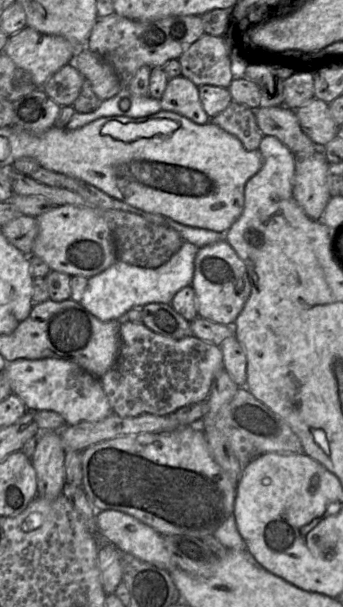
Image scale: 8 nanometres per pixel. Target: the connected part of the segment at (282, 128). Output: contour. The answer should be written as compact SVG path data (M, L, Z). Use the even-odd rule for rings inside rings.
M285 105L252 110L263 136L278 138L293 153L315 153L321 149L303 132L295 110Z

